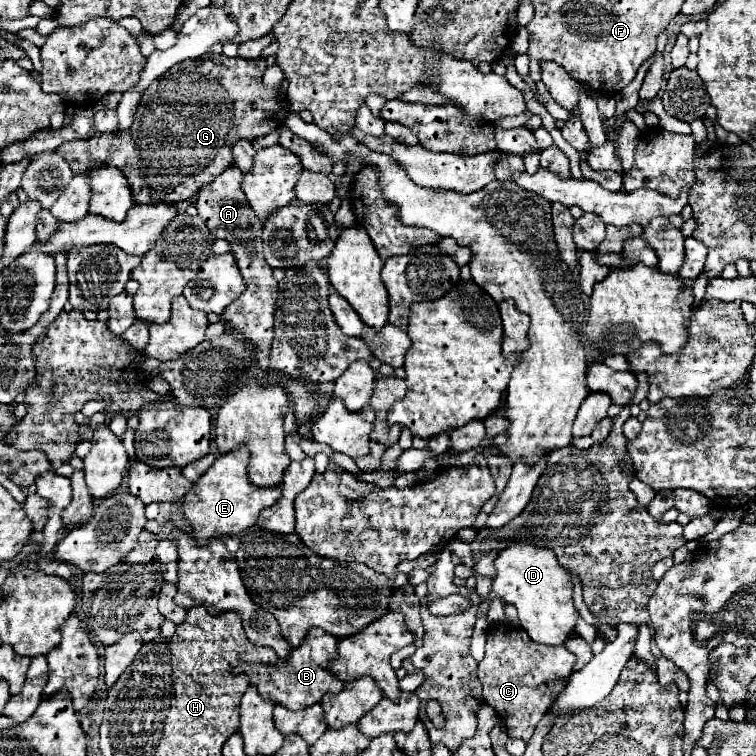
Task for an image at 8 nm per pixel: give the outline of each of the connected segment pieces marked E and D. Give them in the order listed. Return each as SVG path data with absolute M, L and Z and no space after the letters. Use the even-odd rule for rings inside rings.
M239 444L235 450L219 456L215 464L193 484L189 494L183 498L183 512L193 526L193 538L213 538L213 536L235 536L251 528L259 512L281 498L281 484L259 488L249 480L247 474L249 448Z
M511 542L505 550L501 550L495 558L497 576L493 578L493 588L487 594L487 600L479 604L477 622L471 636L471 654L479 662L485 655L485 645L489 623L487 613L493 598L501 598L505 604L513 604L519 612L521 628L529 632L533 640L539 644L557 646L563 644L569 634L575 632L575 606L571 600L571 580L569 574L559 566L553 550L535 548L527 542Z

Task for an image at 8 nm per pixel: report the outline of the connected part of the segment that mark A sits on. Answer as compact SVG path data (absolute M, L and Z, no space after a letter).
M229 166L229 168L225 168L225 172L215 176L213 184L199 188L195 194L195 208L215 238L261 240L259 224L253 226L253 220L259 220L259 218L249 208L249 202L245 200L245 194L241 192L241 176L243 176L243 172L237 166Z

